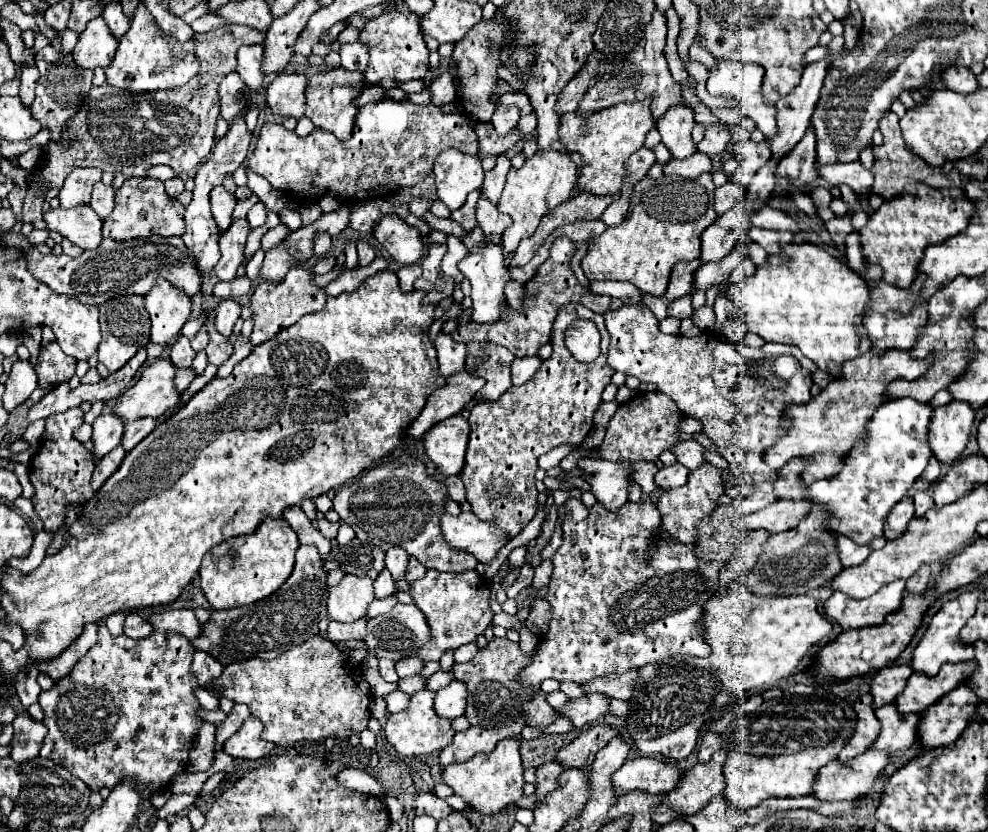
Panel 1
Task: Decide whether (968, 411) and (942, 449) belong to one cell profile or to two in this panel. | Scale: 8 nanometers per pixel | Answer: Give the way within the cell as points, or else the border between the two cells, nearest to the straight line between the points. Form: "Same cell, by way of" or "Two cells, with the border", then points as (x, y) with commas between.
Same cell, by way of (952, 433), (947, 446)

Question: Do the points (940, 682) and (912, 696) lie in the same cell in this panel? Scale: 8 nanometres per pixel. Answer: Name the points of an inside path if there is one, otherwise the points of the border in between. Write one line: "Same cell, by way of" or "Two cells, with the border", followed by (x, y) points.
Same cell, by way of (926, 692)

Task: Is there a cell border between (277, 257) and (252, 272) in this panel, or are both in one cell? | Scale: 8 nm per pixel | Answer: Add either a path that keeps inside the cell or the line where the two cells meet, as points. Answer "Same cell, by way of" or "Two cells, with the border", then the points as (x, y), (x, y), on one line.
Two cells, with the border (260, 280), (259, 275), (260, 270), (263, 266), (263, 261), (265, 260), (265, 253)

